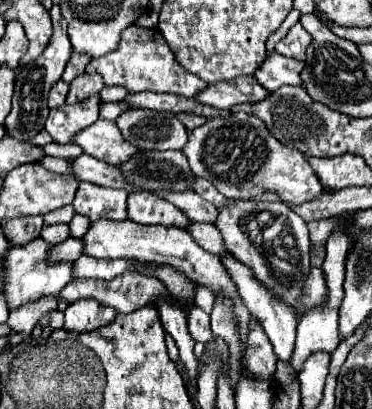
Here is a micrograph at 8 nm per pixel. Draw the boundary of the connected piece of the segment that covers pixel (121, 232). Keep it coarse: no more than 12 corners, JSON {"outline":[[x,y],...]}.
{"outline":[[96,220],[92,258],[166,264],[234,302],[242,346],[248,308],[220,258],[182,228]]}

